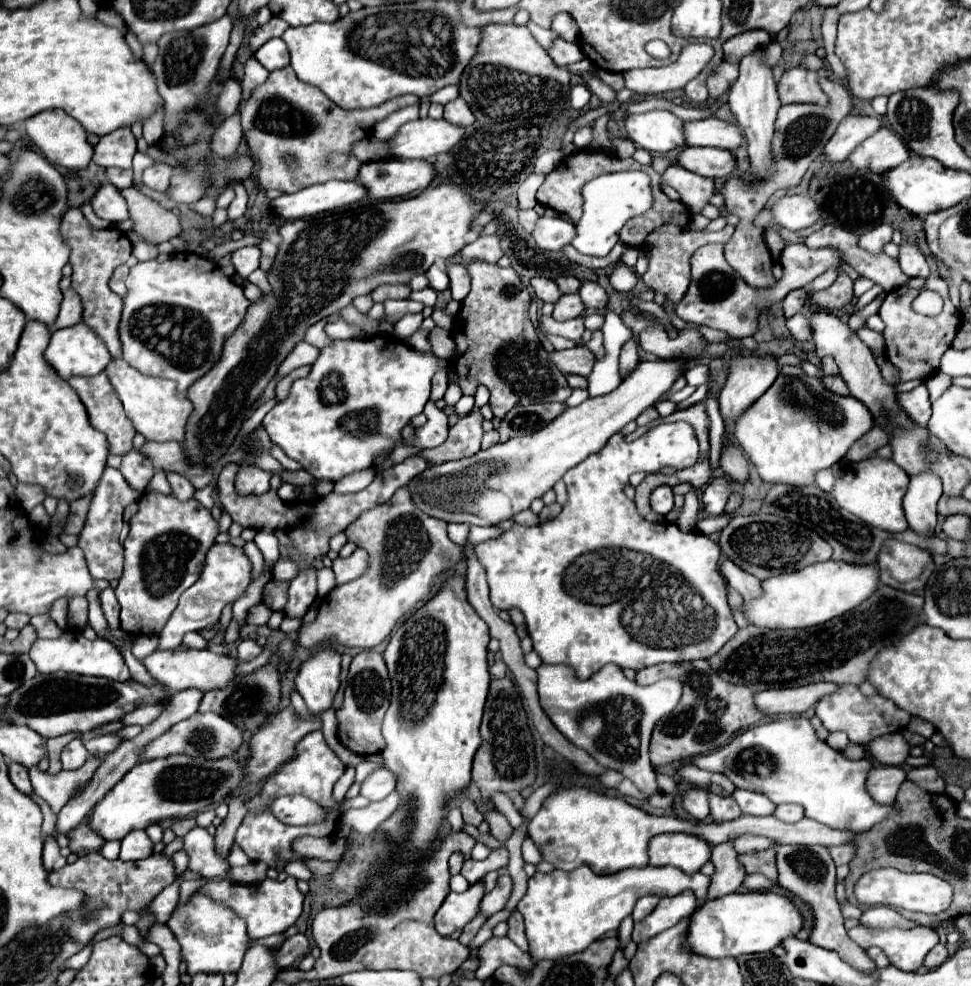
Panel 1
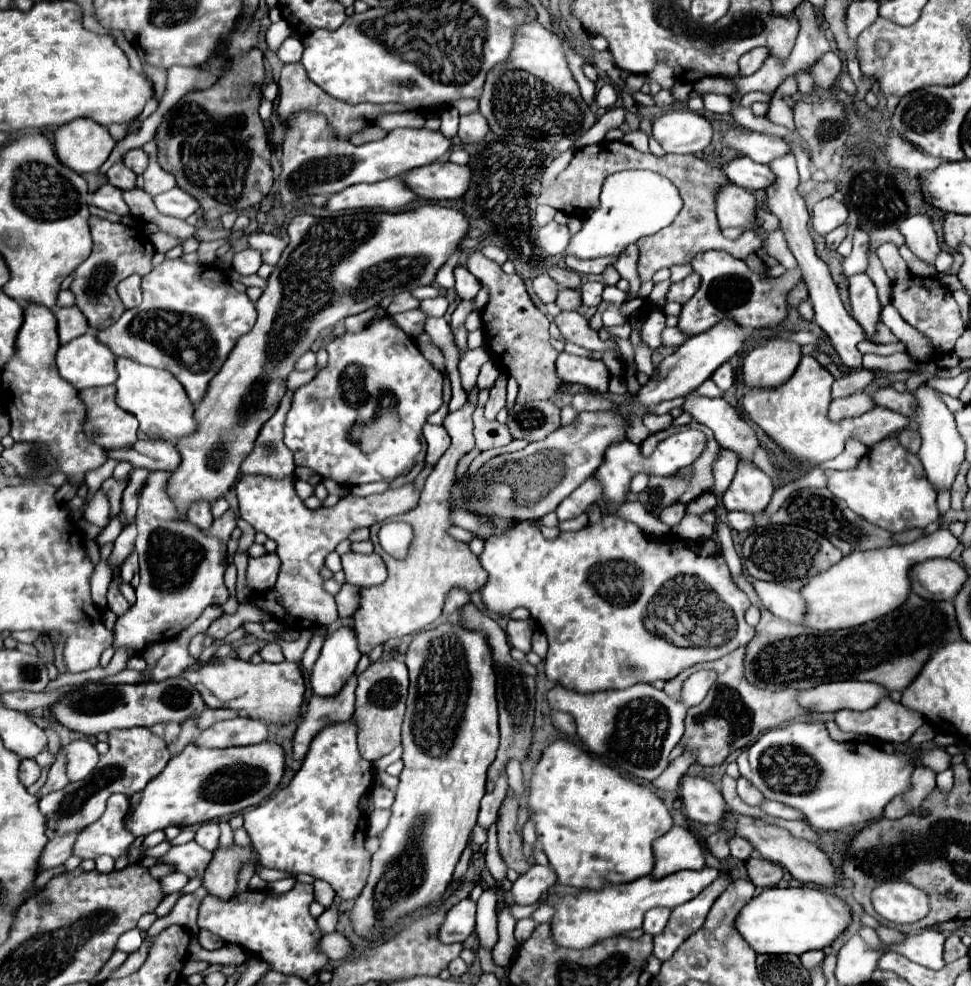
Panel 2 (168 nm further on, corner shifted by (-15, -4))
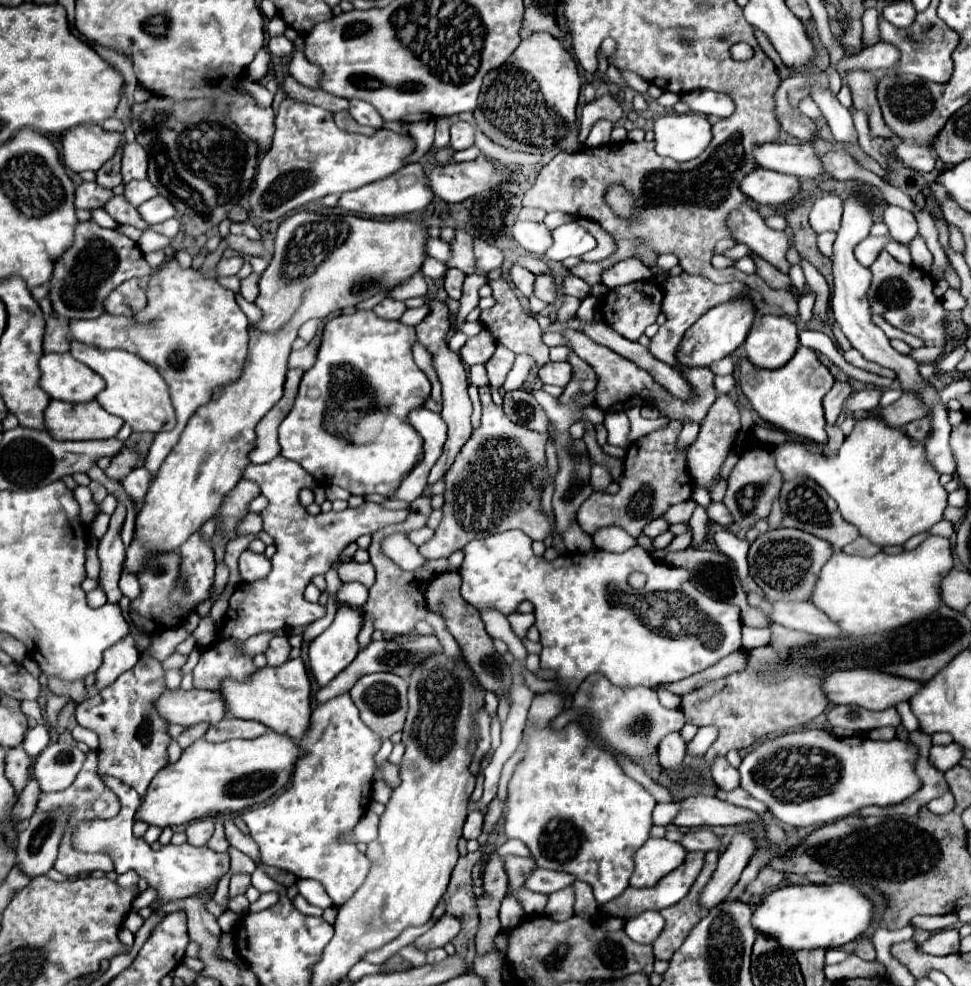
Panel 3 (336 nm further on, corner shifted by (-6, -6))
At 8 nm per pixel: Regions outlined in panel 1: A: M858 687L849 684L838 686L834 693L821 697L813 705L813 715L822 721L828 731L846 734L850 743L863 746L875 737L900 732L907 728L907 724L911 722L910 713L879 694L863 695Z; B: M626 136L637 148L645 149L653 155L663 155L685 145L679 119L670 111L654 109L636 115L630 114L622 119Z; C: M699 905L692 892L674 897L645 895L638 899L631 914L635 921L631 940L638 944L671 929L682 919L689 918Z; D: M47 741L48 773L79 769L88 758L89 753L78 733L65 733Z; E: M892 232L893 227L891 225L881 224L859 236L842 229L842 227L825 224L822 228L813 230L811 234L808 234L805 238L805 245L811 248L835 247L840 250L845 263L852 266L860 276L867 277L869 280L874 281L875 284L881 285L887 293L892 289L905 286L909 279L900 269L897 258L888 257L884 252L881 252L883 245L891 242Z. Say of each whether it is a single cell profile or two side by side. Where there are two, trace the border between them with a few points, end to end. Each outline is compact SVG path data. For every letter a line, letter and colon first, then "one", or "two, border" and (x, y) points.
A: one
B: one
C: two, border (661, 897), (657, 905), (642, 920), (635, 922)
D: two, border (79, 737), (73, 738), (61, 751), (60, 764), (62, 769)
E: two, border (859, 236), (858, 243), (861, 246), (873, 253), (880, 252)

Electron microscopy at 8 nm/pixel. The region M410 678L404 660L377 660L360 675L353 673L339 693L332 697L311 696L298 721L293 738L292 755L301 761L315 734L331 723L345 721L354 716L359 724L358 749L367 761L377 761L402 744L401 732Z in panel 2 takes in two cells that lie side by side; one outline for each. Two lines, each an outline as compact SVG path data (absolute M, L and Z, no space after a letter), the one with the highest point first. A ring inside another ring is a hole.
M377 660L358 675L354 717L359 724L358 749L367 761L377 761L402 744L401 732L410 678L404 660Z
M353 673L341 691L332 697L321 697L317 694L311 696L293 738L292 755L295 761L302 762L317 732L331 723L345 721L354 716L357 685L358 676Z

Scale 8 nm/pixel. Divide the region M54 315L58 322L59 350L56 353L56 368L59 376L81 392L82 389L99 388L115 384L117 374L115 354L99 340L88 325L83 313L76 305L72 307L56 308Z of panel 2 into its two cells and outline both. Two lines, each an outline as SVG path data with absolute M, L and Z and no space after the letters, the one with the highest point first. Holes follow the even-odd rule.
M76 305L72 307L56 308L54 315L58 322L58 336L60 345L74 341L90 330L88 321Z
M88 330L74 341L60 345L56 353L56 368L58 368L59 376L78 392L81 392L82 389L115 384L117 378L115 361L115 354L99 340L96 340L92 330Z

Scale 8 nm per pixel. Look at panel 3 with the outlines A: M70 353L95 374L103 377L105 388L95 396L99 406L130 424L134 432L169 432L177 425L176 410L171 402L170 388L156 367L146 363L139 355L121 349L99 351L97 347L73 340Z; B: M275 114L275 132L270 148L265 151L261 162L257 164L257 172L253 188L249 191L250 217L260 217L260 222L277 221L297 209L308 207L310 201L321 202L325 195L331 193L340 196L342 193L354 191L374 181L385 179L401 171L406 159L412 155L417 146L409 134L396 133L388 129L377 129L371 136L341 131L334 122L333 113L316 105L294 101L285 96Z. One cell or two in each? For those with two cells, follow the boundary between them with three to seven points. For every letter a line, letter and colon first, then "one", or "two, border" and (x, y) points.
A: one
B: one

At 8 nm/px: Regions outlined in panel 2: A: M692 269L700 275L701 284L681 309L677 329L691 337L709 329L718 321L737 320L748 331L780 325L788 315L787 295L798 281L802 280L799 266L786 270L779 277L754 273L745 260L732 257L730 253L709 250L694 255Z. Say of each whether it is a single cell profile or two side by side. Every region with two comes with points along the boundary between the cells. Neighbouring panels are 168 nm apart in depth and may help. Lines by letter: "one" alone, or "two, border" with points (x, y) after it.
A: one

